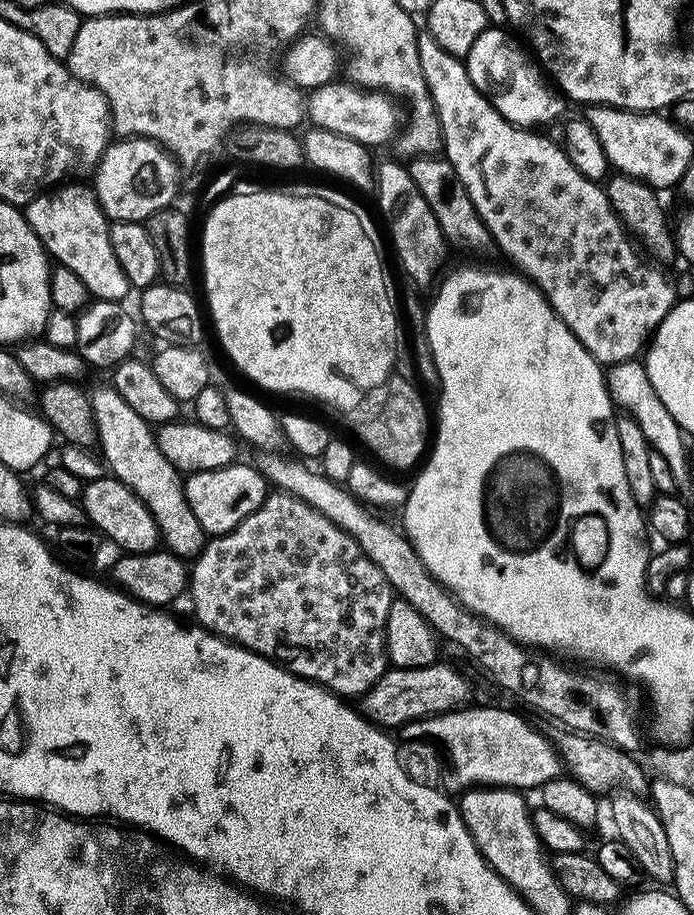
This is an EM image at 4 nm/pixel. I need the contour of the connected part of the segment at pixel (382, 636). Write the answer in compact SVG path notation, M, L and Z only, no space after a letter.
M279 490L269 491L268 497L262 502L262 506L258 510L254 510L254 514L250 514L250 518L242 518L242 522L238 522L238 526L234 526L234 530L230 530L226 534L221 536L211 537L205 543L204 549L201 550L190 564L190 597L192 596L192 612L195 623L199 627L204 628L208 632L213 632L216 636L221 636L223 640L230 640L234 644L240 645L240 647L250 650L254 654L264 656L268 660L273 660L274 663L280 664L288 672L293 672L295 676L300 676L304 680L313 680L315 684L321 684L323 688L328 688L330 691L336 693L337 696L345 698L359 698L366 694L366 690L370 690L370 686L374 686L374 682L378 682L378 678L382 678L382 674L387 672L390 665L388 662L388 651L386 650L386 618L390 614L390 606L394 599L394 593L390 582L386 582L386 574L382 574L382 570L378 566L374 566L374 562L370 562L370 558L366 558L366 554L362 550L362 546L351 536L346 534L344 528L334 526L334 522L330 522L330 518L326 518L326 514L320 513L314 508L303 501L301 497L295 497L290 492L284 492Z

